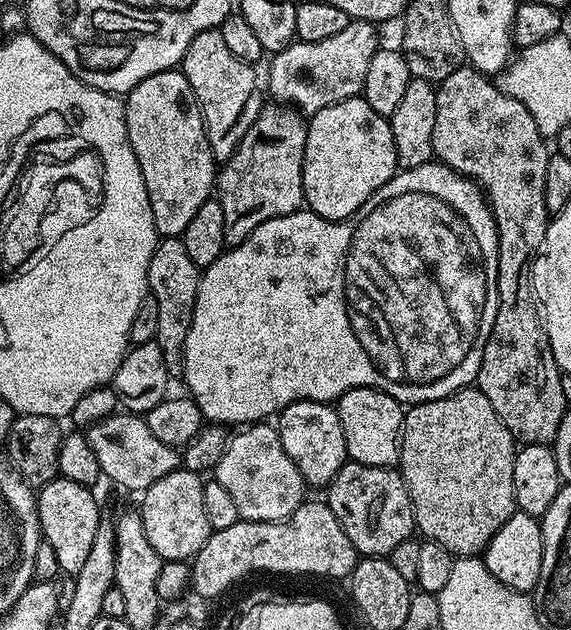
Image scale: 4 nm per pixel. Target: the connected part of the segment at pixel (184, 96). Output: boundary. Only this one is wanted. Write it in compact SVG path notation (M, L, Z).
M167 69L142 79L126 95L124 118L138 167L142 167L142 179L146 179L157 234L183 238L190 219L213 196L218 181L218 162L208 142L200 104L184 72Z

